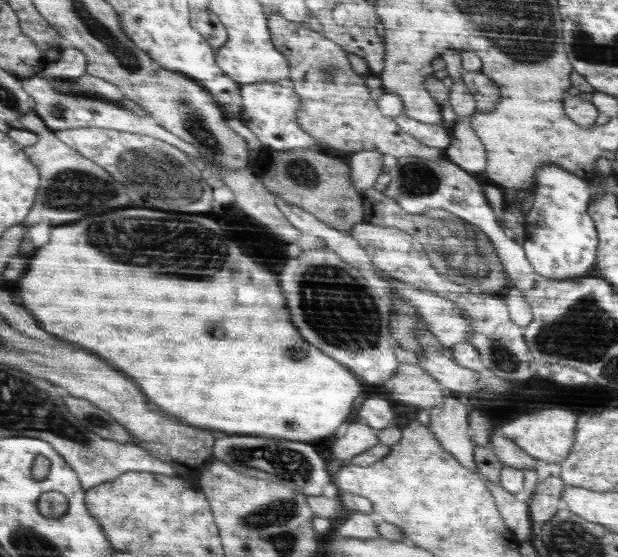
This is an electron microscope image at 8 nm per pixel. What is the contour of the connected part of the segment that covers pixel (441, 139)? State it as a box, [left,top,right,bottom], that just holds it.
[394,112,452,152]

